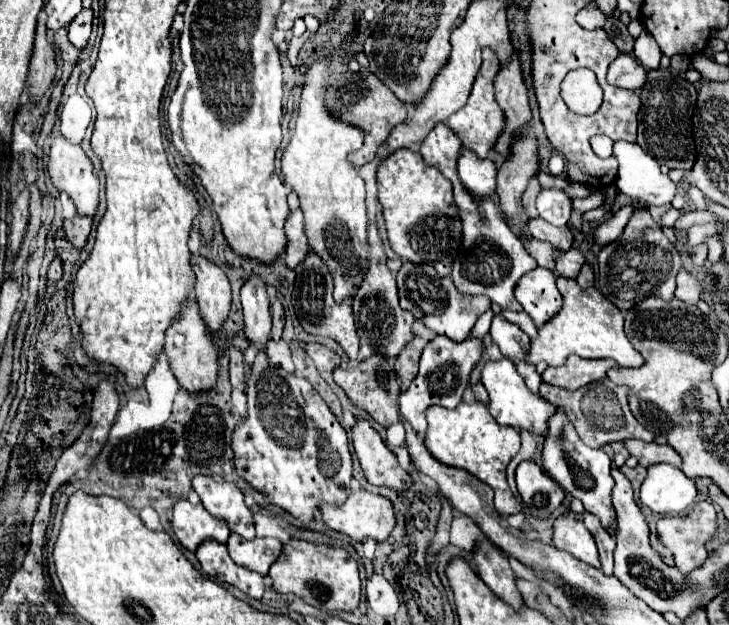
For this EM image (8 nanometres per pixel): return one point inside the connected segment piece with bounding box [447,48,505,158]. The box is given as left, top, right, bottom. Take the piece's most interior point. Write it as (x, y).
(479, 123)

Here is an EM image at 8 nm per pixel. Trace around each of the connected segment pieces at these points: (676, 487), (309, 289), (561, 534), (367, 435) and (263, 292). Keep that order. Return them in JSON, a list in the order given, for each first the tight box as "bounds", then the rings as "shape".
[{"bounds":[641,464,695,516],"shape":[[[655,464],[647,470],[647,478],[641,484],[641,502],[665,516],[683,516],[695,502],[695,482],[689,480],[681,470],[669,464]]]},{"bounds":[293,252,359,360],"shape":[[[311,252],[299,266],[297,266],[297,278],[295,278],[295,288],[293,288],[293,310],[305,332],[315,334],[315,336],[327,336],[333,338],[335,342],[341,344],[345,354],[355,360],[359,352],[359,336],[353,320],[353,310],[349,300],[343,300],[337,304],[333,300],[333,276],[321,256]]]},{"bounds":[553,512,599,568],"shape":[[[567,512],[553,524],[553,546],[573,554],[577,560],[599,568],[599,554],[593,536],[581,524],[581,516]]]},{"bounds":[351,420,411,490],"shape":[[[357,420],[351,428],[355,454],[361,462],[365,478],[375,486],[389,486],[405,490],[411,484],[411,476],[399,466],[395,454],[381,440],[377,430],[367,420]]]},{"bounds":[241,274,271,350],"shape":[[[253,274],[243,284],[241,304],[245,316],[245,334],[263,350],[271,332],[271,314],[269,314],[267,284],[261,280],[259,274]]]}]

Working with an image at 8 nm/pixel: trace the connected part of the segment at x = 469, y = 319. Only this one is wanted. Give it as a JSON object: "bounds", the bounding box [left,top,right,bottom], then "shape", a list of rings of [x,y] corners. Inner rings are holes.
{"bounds":[397,262,491,342],"shape":[[[405,262],[397,272],[397,286],[401,308],[409,310],[435,334],[443,334],[455,342],[463,342],[471,334],[477,318],[491,306],[485,296],[465,296],[457,292],[453,280],[437,276],[435,268],[429,264]]]}

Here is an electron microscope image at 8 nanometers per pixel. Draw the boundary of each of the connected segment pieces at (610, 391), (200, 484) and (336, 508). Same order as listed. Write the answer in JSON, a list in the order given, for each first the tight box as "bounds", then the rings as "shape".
[{"bounds":[541,380,651,448],"shape":[[[601,380],[601,382],[587,384],[587,386],[583,386],[583,388],[575,390],[575,392],[569,392],[569,390],[559,388],[559,386],[543,384],[541,386],[541,396],[545,400],[549,400],[551,404],[561,406],[561,408],[567,410],[567,414],[573,420],[573,424],[575,424],[581,440],[587,446],[591,446],[591,448],[601,448],[605,444],[623,442],[623,440],[629,440],[629,438],[651,440],[651,432],[647,432],[635,420],[635,416],[629,410],[629,402],[627,402],[629,388],[625,388],[625,386],[615,386],[609,380]]]},{"bounds":[193,474,255,540],"shape":[[[197,474],[193,476],[193,490],[199,494],[205,510],[217,518],[225,518],[231,532],[237,532],[245,540],[255,538],[253,514],[245,506],[243,492],[225,480]]]},{"bounds":[319,488,395,542],"shape":[[[363,488],[359,490],[353,490],[349,494],[349,498],[343,502],[343,504],[323,504],[319,506],[321,510],[321,516],[323,516],[323,522],[331,528],[331,530],[337,530],[337,532],[343,532],[347,536],[351,536],[353,540],[365,540],[365,538],[375,538],[377,542],[385,540],[389,536],[389,532],[393,530],[393,520],[395,520],[395,514],[393,514],[393,504],[389,498],[385,496],[379,496],[375,492],[367,492]]]}]

